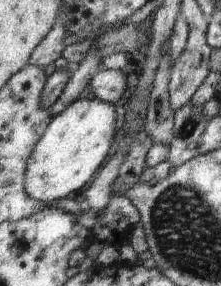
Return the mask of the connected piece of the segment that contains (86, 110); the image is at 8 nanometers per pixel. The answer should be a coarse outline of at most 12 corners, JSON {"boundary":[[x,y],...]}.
{"boundary":[[78,99],[26,161],[24,188],[49,203],[104,164],[116,108]]}

